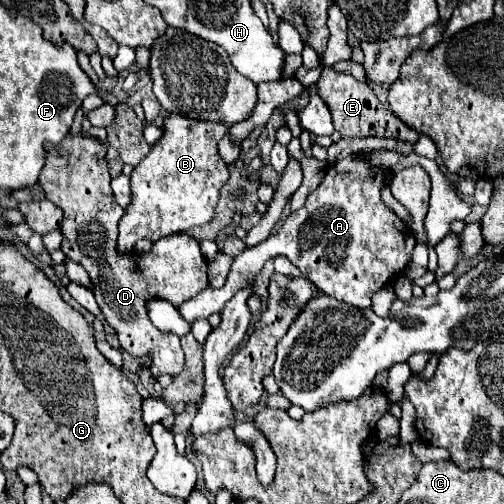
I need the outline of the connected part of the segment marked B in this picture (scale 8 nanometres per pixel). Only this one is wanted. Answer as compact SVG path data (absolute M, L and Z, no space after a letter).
M170 114L166 118L164 136L160 138L158 144L152 146L150 154L132 172L132 204L120 220L120 238L118 238L120 252L132 252L136 240L140 238L160 240L176 232L186 232L192 226L202 226L214 216L220 188L228 180L228 166L222 162L216 150L216 144L226 134L226 130L228 130L226 124L200 122L180 114Z

